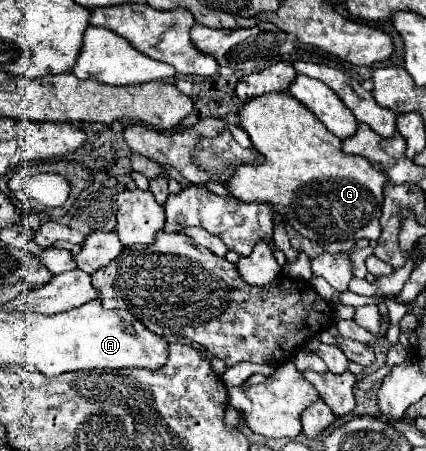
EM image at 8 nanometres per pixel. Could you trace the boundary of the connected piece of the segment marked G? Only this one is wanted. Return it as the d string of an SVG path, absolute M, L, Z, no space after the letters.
M287 92L265 94L249 100L243 110L239 110L241 128L249 134L255 150L265 156L261 166L239 166L235 176L227 182L229 192L241 202L267 202L277 210L303 238L335 244L347 240L377 240L381 236L379 218L383 208L383 188L389 182L387 176L373 168L369 160L361 156L351 156L341 150L341 140L329 132L299 100Z

